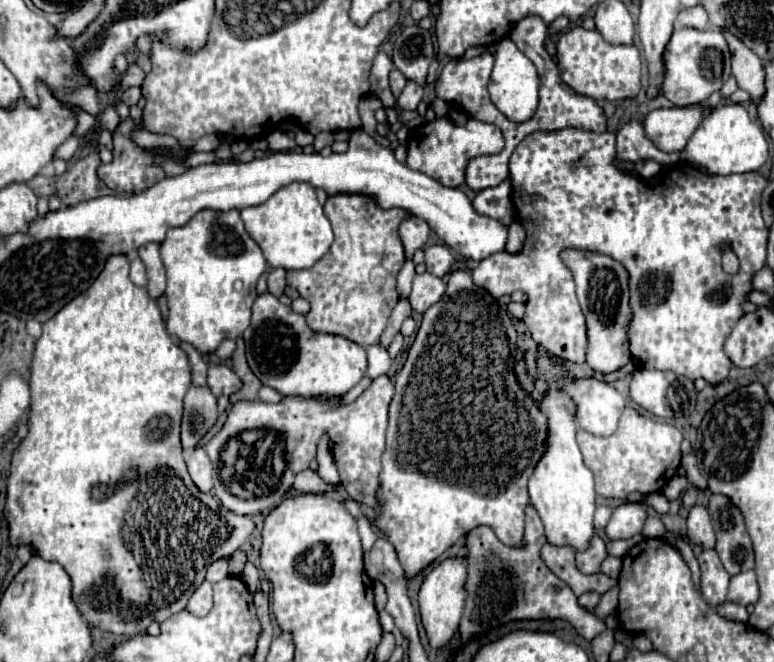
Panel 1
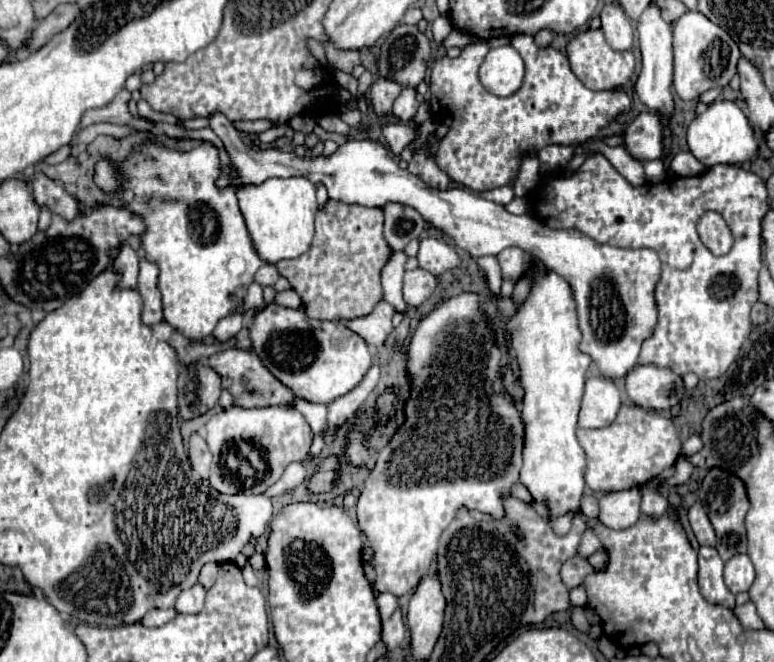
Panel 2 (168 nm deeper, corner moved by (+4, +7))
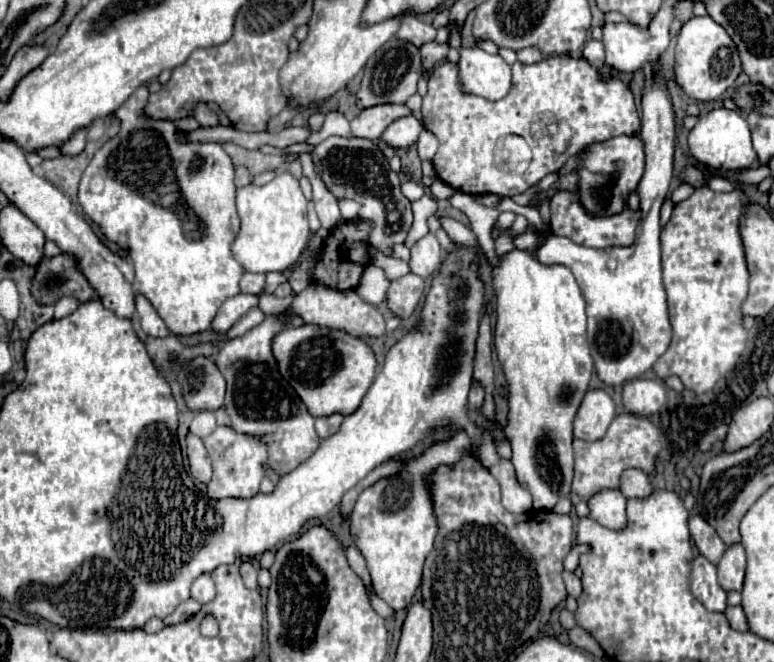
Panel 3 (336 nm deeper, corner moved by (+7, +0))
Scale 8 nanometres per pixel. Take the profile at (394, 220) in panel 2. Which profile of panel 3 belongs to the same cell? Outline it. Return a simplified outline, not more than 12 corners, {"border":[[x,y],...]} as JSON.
{"border":[[332,136],[314,146],[336,198],[364,204],[372,246],[392,256],[412,226],[384,144]]}

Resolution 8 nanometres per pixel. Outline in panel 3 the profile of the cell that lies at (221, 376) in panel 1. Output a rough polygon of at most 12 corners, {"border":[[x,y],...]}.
{"border":[[274,316],[214,362],[236,432],[268,436],[268,468],[314,454],[314,418],[276,368]]}

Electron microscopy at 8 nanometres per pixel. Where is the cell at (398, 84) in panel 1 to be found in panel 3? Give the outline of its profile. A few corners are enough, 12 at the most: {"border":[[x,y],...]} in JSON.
{"border":[[404,104],[364,108],[350,122],[358,138],[378,140]]}

